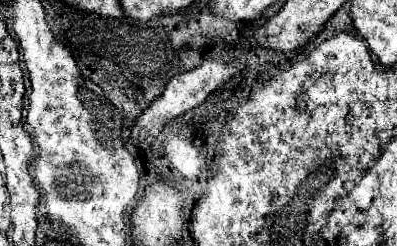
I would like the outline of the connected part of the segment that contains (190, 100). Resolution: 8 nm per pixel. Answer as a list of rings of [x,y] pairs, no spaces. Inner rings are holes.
[[[205,61],[203,65],[199,65],[197,69],[193,71],[185,71],[185,73],[179,73],[175,77],[171,77],[171,81],[167,83],[165,91],[161,97],[157,97],[137,119],[135,119],[135,125],[131,129],[131,141],[137,149],[141,151],[147,151],[153,141],[157,139],[157,135],[163,131],[163,127],[167,125],[167,121],[175,119],[177,115],[197,107],[203,103],[203,99],[215,91],[219,85],[223,85],[231,75],[233,75],[233,63],[223,63],[223,61]]]

